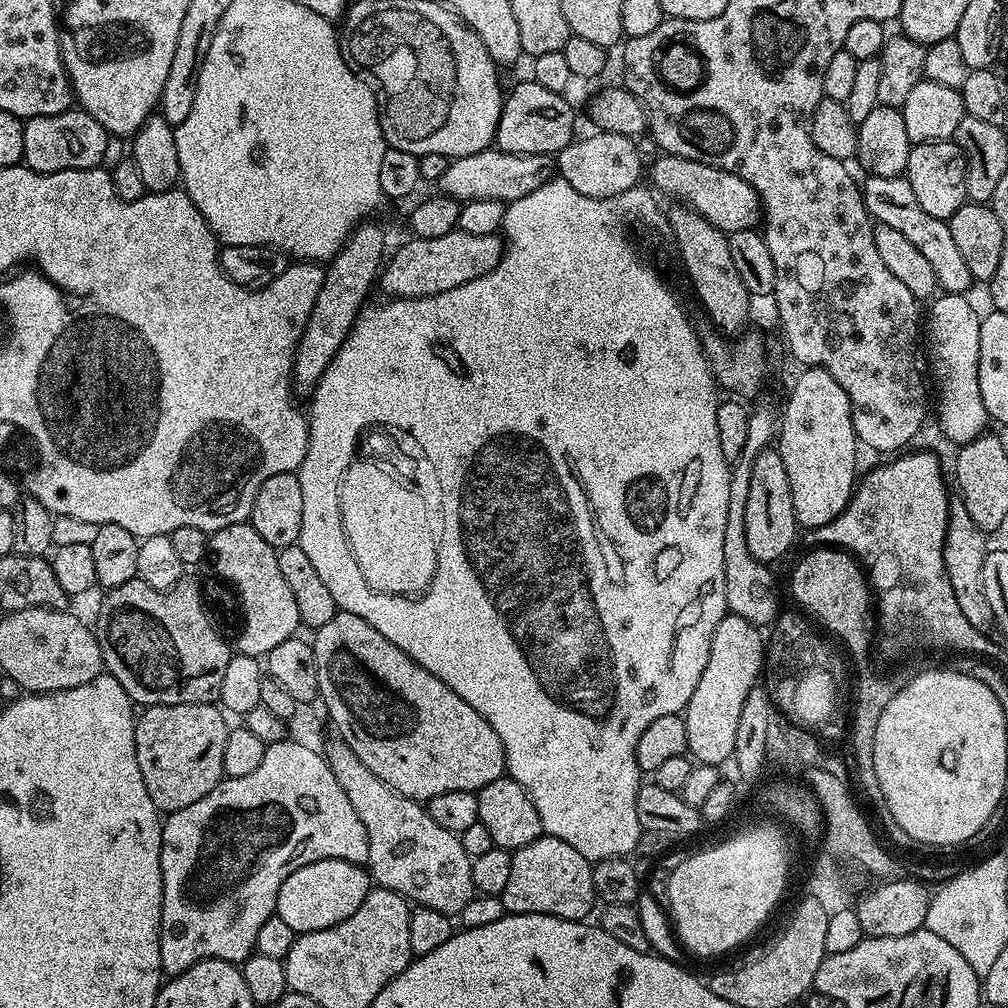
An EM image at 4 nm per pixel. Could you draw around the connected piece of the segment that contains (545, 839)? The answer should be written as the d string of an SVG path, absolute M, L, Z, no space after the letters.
M541 834L534 842L515 849L512 852L510 862L510 878L506 882L506 890L499 897L504 903L504 911L508 914L533 912L534 914L546 914L557 916L563 920L587 921L592 912L592 907L597 907L598 901L594 890L594 878L592 877L593 865L574 846L562 842L558 838Z

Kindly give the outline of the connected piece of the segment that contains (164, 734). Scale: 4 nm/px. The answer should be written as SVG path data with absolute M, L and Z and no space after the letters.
M154 704L148 706L142 718L136 720L134 730L134 750L138 754L138 770L142 774L142 782L146 782L146 790L150 790L150 798L154 806L160 809L161 813L177 812L182 806L190 806L190 802L198 802L198 798L206 798L214 786L225 779L224 767L222 766L223 755L226 754L226 738L230 731L230 724L227 724L225 713L216 704Z

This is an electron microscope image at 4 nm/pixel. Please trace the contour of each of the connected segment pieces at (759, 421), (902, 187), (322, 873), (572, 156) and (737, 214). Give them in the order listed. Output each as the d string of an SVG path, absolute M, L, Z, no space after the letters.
M760 408L751 413L746 446L742 446L742 454L730 468L730 506L726 510L726 538L722 538L728 612L738 618L746 618L746 622L757 626L771 625L778 615L776 580L772 577L773 569L754 558L754 554L750 554L750 546L746 546L746 498L750 498L750 470L754 458L758 458L758 454L769 447L777 436L777 413L772 413L768 408Z
M868 176L865 181L862 184L864 205L873 221L890 226L890 230L898 230L898 234L903 234L914 246L914 250L921 252L926 262L930 262L936 275L936 283L945 293L967 293L967 288L973 287L974 281L957 244L954 243L954 234L950 234L948 221L930 218L930 214L922 210L918 197L914 195L910 182L904 176Z
M341 860L310 862L310 866L294 870L294 874L282 882L275 915L281 916L297 934L326 930L330 926L338 926L338 922L346 922L346 918L362 906L369 887L369 873L359 864Z
M603 130L593 133L585 139L575 139L557 153L556 170L559 179L574 187L578 194L599 200L616 197L637 187L642 174L642 156L637 146L639 143L633 137L622 134L610 134Z
M657 155L652 164L651 187L664 196L673 196L673 201L693 208L706 217L714 226L730 233L747 228L756 228L762 220L760 196L738 174L730 174L718 166L706 166L706 162L694 162L681 156Z

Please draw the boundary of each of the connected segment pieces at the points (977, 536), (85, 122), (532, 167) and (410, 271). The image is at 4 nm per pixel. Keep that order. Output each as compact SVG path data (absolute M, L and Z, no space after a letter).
M959 498L949 499L948 525L946 526L946 542L944 543L944 561L946 562L946 578L950 578L950 586L954 589L954 599L966 622L974 626L974 630L988 634L996 628L994 610L990 610L990 601L986 599L986 589L982 586L982 566L986 562L986 554L990 551L989 537L970 518L964 501Z
M79 106L67 108L62 114L35 116L23 121L23 163L35 172L57 172L58 170L86 170L103 165L103 154L110 133L90 113Z
M493 146L478 154L455 157L449 163L446 174L438 181L438 188L443 195L454 200L467 202L469 200L511 200L527 201L540 186L548 183L554 176L554 160L552 156L538 154L514 154L501 152Z
M459 230L442 234L442 238L408 238L393 256L391 253L387 257L378 277L378 288L385 292L385 297L413 300L454 290L474 278L491 276L506 256L505 241L500 239L499 235L466 234Z

